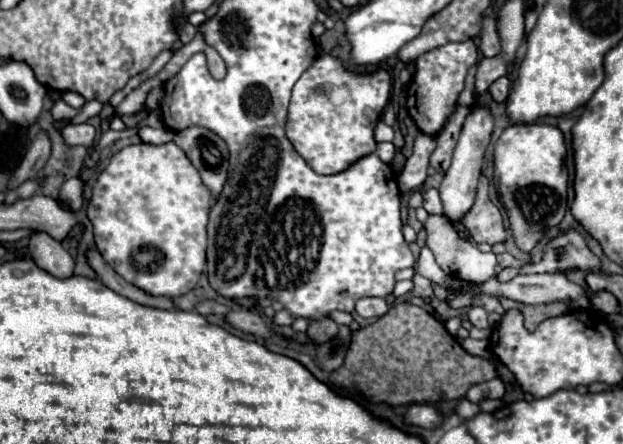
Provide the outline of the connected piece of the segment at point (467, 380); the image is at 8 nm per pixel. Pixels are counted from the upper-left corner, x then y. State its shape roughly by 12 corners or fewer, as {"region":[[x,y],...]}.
{"region":[[426,309],[352,331],[338,387],[374,403],[462,399],[494,379]]}

